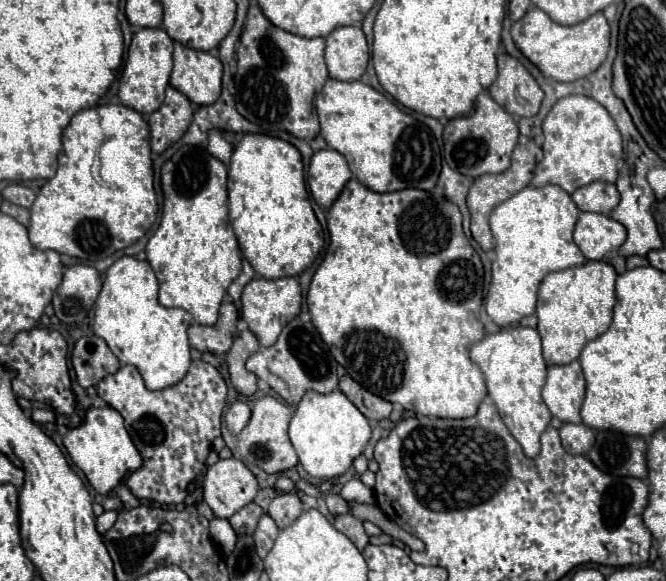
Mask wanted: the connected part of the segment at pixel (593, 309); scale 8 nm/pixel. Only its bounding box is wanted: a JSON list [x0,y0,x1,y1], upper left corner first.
[538,262,616,364]

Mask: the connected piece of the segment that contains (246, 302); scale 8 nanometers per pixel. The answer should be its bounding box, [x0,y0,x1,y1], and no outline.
[242,278,302,346]

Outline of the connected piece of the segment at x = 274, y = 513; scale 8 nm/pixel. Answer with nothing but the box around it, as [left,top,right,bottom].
[268,492,302,528]

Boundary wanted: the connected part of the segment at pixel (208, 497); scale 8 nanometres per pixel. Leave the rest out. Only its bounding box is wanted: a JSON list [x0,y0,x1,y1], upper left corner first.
[202,458,258,518]

